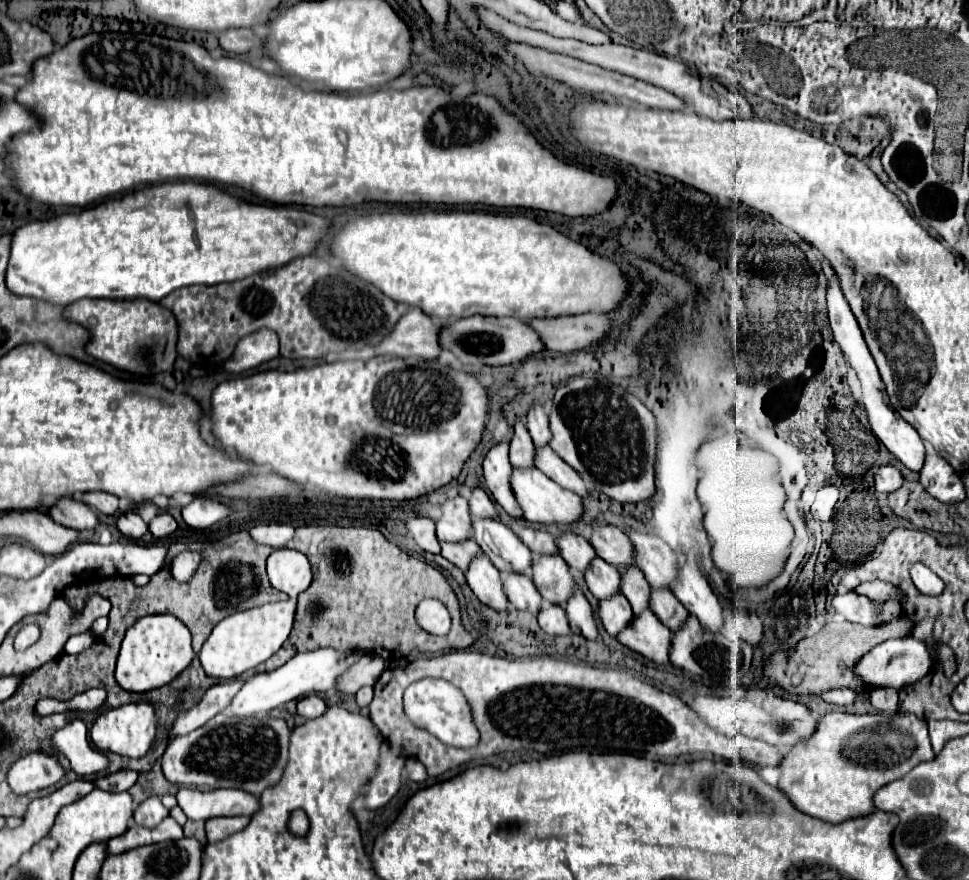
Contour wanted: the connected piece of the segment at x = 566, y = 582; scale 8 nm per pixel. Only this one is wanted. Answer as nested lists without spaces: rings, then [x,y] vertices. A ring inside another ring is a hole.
[[[558,554],[536,556],[532,562],[532,580],[544,600],[560,606],[566,604],[576,584],[568,572],[566,562]]]

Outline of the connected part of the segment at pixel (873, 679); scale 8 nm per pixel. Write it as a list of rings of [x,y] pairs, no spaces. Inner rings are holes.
[[[906,636],[898,640],[886,640],[872,648],[870,652],[866,652],[866,656],[862,656],[858,664],[854,664],[854,674],[862,678],[862,682],[870,688],[904,688],[908,684],[922,680],[928,674],[930,666],[932,662],[926,646],[920,640]]]

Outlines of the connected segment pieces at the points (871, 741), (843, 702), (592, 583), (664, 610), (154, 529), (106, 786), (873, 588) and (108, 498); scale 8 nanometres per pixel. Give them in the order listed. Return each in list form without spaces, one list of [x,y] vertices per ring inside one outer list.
[[[830,712],[830,714],[826,714],[826,716],[822,716],[820,720],[818,720],[818,728],[812,732],[812,736],[810,738],[806,738],[806,740],[800,740],[798,744],[794,744],[794,748],[788,752],[788,754],[784,754],[782,756],[782,764],[780,764],[780,770],[782,770],[782,776],[780,776],[780,780],[778,780],[778,790],[782,790],[782,794],[784,796],[788,796],[788,800],[794,804],[794,808],[798,808],[802,814],[808,814],[808,816],[814,816],[814,818],[820,818],[820,820],[826,820],[826,822],[844,822],[844,820],[848,820],[848,818],[856,818],[856,816],[864,816],[864,814],[868,814],[868,812],[872,812],[874,810],[874,806],[872,806],[872,794],[880,788],[880,786],[884,786],[884,784],[888,784],[888,782],[892,782],[892,780],[898,780],[898,778],[902,778],[904,774],[908,774],[916,764],[920,764],[920,762],[924,762],[924,760],[930,760],[930,758],[934,758],[934,752],[932,752],[932,746],[930,746],[930,738],[928,738],[928,728],[926,728],[926,722],[922,722],[922,720],[918,720],[916,716],[912,716],[912,714],[842,714],[842,712]]]
[[[842,688],[838,690],[828,690],[822,694],[822,700],[828,702],[828,704],[838,704],[840,706],[852,706],[858,698],[858,692],[856,690],[850,690],[850,688]]]
[[[594,558],[590,562],[590,568],[584,572],[584,580],[588,584],[588,590],[598,598],[608,598],[616,592],[620,592],[620,572],[612,564],[606,564],[602,558]]]
[[[652,588],[650,590],[650,608],[652,612],[666,624],[670,630],[676,630],[686,620],[688,612],[678,602],[678,598],[666,588]]]
[[[162,512],[162,514],[156,514],[156,516],[150,520],[148,528],[150,528],[150,532],[152,532],[156,538],[164,538],[164,536],[172,534],[172,532],[178,528],[178,524],[176,524],[176,520],[174,520],[168,512]]]
[[[122,770],[122,772],[116,772],[116,774],[108,774],[108,776],[96,778],[94,786],[102,788],[102,790],[110,790],[110,792],[122,792],[122,790],[130,790],[134,786],[136,778],[138,778],[136,772]]]
[[[864,582],[856,588],[856,592],[870,600],[898,600],[900,602],[898,588],[888,582]]]
[[[86,492],[82,500],[100,514],[116,514],[118,510],[118,498],[108,492]]]

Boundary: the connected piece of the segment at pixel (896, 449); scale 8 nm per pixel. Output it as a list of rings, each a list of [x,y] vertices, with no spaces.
[[[830,282],[828,284],[828,316],[830,316],[830,326],[832,326],[832,334],[834,334],[834,340],[836,344],[840,346],[840,350],[844,352],[848,364],[852,366],[852,370],[856,372],[858,380],[860,380],[860,386],[862,386],[862,396],[860,396],[860,402],[864,404],[866,412],[868,412],[868,420],[870,420],[870,428],[872,432],[878,436],[878,440],[910,470],[914,472],[920,472],[922,464],[924,464],[924,444],[922,444],[922,438],[918,436],[918,432],[914,428],[910,428],[910,424],[906,424],[906,420],[902,420],[902,416],[896,416],[894,408],[890,408],[890,400],[886,396],[886,388],[882,384],[882,378],[878,374],[878,368],[872,360],[872,354],[870,350],[866,348],[866,342],[862,338],[862,332],[858,328],[858,322],[856,318],[852,316],[850,312],[850,306],[848,302],[844,300],[842,292],[840,292],[840,286],[838,282]]]

